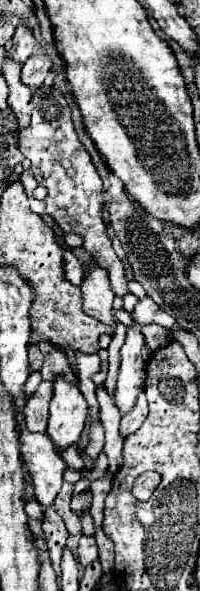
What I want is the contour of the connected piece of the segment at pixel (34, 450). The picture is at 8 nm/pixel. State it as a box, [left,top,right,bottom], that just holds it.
[19,426,66,506]

